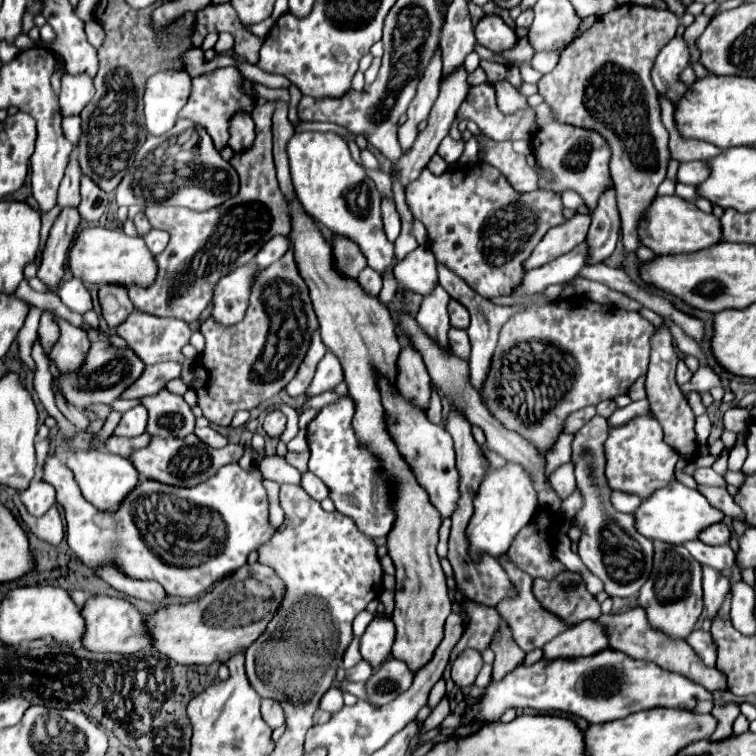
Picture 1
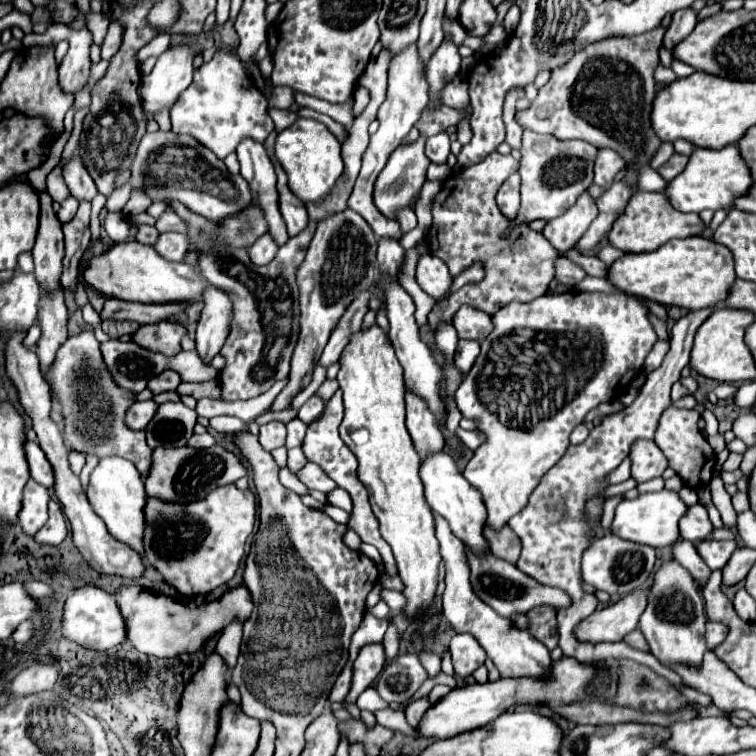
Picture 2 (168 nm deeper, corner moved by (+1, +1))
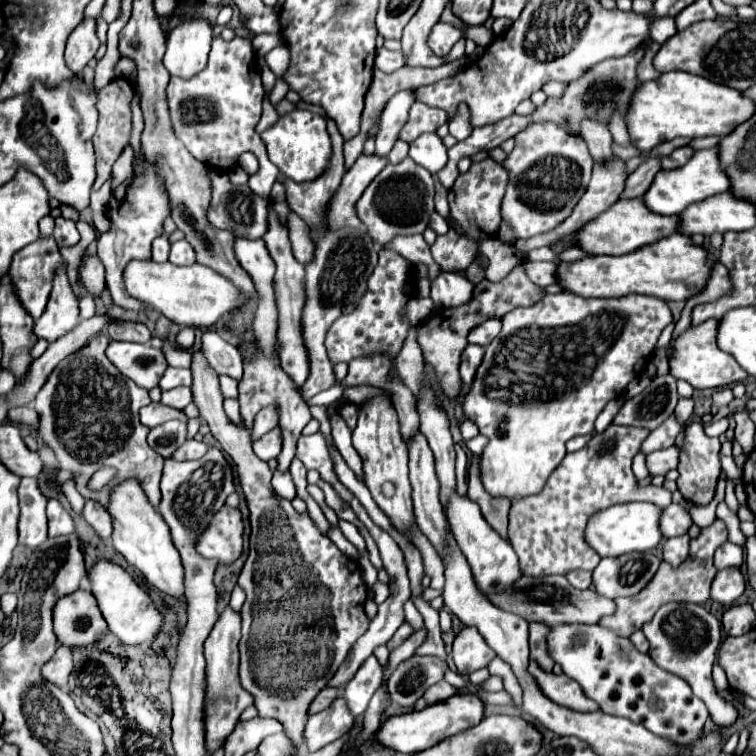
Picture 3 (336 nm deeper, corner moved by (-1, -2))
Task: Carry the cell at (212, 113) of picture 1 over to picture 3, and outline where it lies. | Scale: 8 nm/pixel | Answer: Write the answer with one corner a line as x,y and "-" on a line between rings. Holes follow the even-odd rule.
221,36
213,38
209,62
205,70
191,76
189,80
171,76
167,86
167,106
175,136
185,148
205,166
215,170
229,170
237,164
243,152
253,152
258,158
259,169
250,176
249,188
263,198
269,198
279,168
269,162
265,144
261,142
255,126
261,118
263,84
255,64
255,52
249,38
235,36
225,42

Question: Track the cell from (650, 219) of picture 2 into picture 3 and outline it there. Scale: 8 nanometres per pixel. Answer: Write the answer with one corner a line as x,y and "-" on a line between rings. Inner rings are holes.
641,198
633,200
617,200
609,210
593,218
593,222
583,224
575,234
571,234
571,244
585,250
587,254
611,254
621,256
629,254
631,250
637,250
639,246
653,244
669,234
677,232
677,216
659,216
647,210
647,206
641,202

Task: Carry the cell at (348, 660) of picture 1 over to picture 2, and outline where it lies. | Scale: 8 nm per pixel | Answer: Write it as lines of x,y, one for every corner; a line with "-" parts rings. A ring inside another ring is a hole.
367,613
359,625
359,629
355,631
353,639
351,639
351,647
349,647
349,661
353,663
357,659
357,653
359,649
365,645
365,643
375,643
375,641
381,641
383,635
387,631
387,619
377,619
373,617
371,613

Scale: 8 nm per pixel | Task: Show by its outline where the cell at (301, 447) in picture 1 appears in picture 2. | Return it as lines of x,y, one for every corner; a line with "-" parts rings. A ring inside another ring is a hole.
293,447
293,449
289,449
287,467
289,467
293,473
295,473
297,469
301,469
305,463
307,463
307,457
305,457
305,453
303,453
301,447

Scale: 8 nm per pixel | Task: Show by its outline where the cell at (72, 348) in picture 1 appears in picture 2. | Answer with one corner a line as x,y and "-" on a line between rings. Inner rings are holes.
81,331
79,335
69,337
57,351
55,363
51,365
51,385
61,401
65,441
71,449
93,453
99,459
107,455
123,455
135,463
141,475
145,475
151,465
151,447
145,441
145,431
131,431
123,423
123,415
133,403
131,395
119,395
119,387
111,383
111,375
107,375
101,365
103,359
93,331

